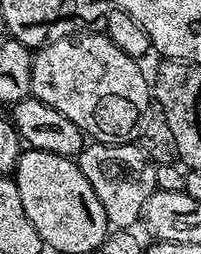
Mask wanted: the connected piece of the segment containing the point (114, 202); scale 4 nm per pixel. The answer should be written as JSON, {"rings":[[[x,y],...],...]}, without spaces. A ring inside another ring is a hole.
{"rings":[[[95,141],[84,146],[77,156],[77,162],[81,173],[85,173],[85,181],[93,185],[97,201],[101,201],[101,209],[105,209],[108,224],[115,229],[134,228],[140,222],[145,201],[157,190],[155,167],[146,153],[138,145],[132,145],[127,141],[118,143]]]}

